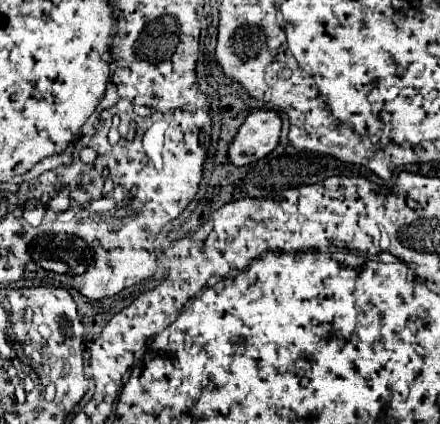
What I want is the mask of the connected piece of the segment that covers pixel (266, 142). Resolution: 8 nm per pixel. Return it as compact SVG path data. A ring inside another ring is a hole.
M256 110L240 126L234 142L230 144L228 158L234 166L252 164L270 154L280 140L282 118L274 110Z

